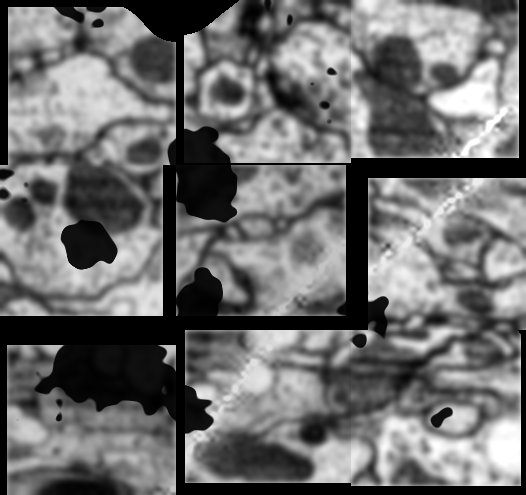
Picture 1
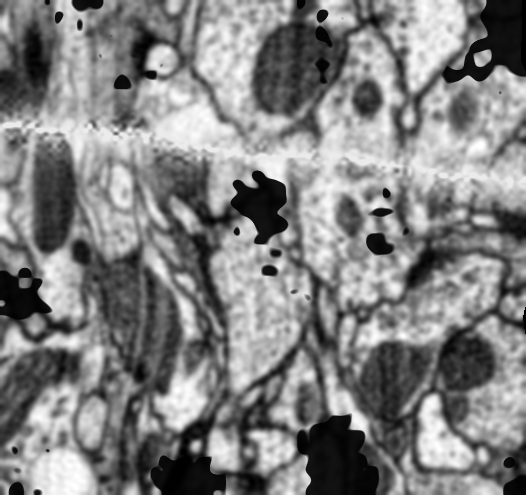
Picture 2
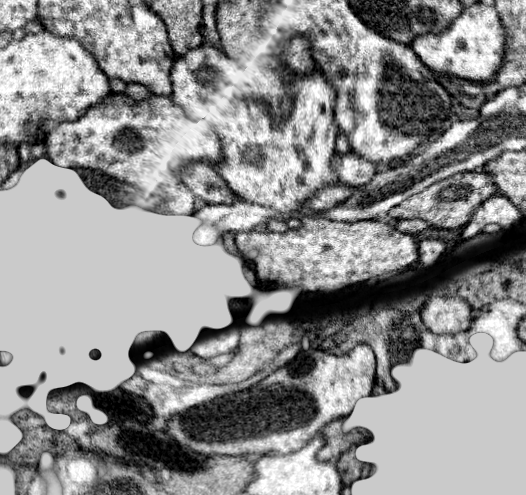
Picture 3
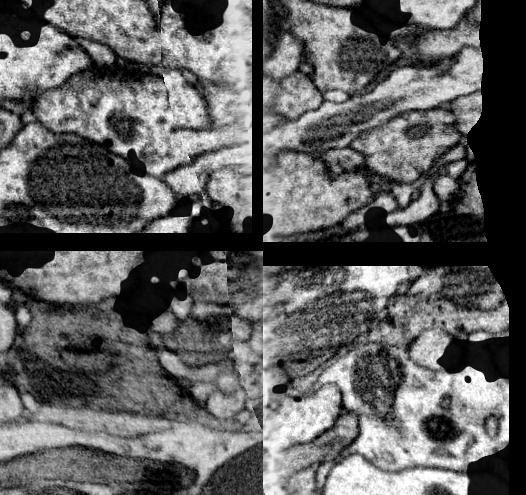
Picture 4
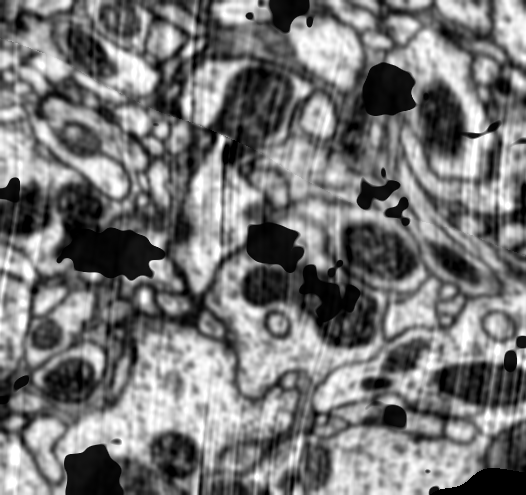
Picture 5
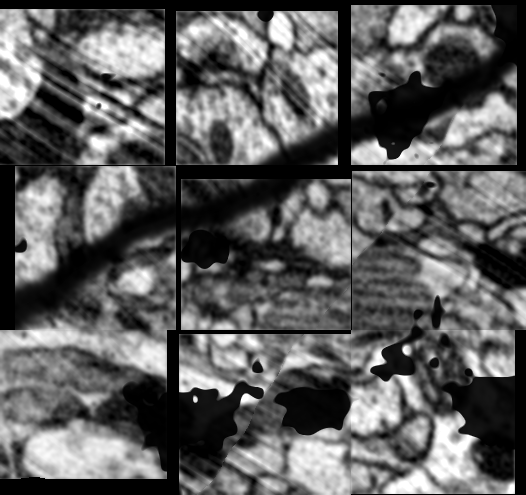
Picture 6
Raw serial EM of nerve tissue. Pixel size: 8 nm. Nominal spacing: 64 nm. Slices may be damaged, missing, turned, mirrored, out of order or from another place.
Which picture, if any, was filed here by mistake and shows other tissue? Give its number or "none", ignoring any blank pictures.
5

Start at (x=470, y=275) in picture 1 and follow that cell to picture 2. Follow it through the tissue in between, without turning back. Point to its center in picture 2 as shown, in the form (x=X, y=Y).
(x=272, y=384)

